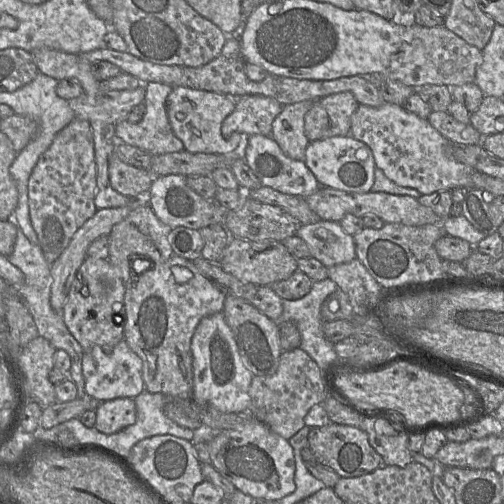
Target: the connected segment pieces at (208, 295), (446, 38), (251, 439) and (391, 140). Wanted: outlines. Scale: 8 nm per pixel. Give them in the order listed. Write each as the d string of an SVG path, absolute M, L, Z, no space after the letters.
M173 254L167 261L162 263L156 263L153 267L147 271L142 269L138 272L134 270L131 271L131 277L129 282L125 285L125 295L124 295L124 311L126 315L125 325L124 325L124 339L127 344L142 360L143 369L142 377L145 383L145 388L151 393L162 393L166 396L174 398L191 398L193 393L193 356L191 351L191 341L193 334L199 324L199 322L207 316L213 315L218 312L223 312L226 291L217 286L214 282L206 278L200 273L193 261L185 259L183 257Z
M405 22L405 31L399 49L392 55L388 67L375 77L398 81L415 89L425 84L455 87L475 82L476 69L481 62L482 52L478 48L467 44L443 25L428 28Z
M256 418L218 432L208 441L211 464L236 489L255 498L278 501L293 493L295 457L289 441Z
M386 102L379 107L359 104L351 116L349 135L366 144L373 154L376 167L400 186L416 189L422 195L452 191L457 187L471 188L471 174L475 170L456 160L451 153L452 144L427 119L406 111L402 106Z

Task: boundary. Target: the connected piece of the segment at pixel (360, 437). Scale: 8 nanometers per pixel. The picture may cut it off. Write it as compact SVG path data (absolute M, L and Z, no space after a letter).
M329 423L322 427L310 428L308 447L319 464L331 468L344 478L359 477L385 466L381 455L370 445L368 434L360 427Z

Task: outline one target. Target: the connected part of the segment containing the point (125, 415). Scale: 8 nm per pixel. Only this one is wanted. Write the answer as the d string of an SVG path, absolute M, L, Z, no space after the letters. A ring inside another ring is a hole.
M117 398L100 402L95 409L95 428L103 434L114 434L137 420L136 404L133 398Z

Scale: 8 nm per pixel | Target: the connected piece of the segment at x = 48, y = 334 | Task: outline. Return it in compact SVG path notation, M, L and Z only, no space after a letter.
M18 227L17 237L12 253L7 257L8 260L19 268L24 274L24 283L21 286L14 286L26 303L40 336L48 340L56 349L66 351L71 359L69 378L75 383L78 390L78 397L83 397L85 393L85 379L82 371L82 358L84 350L78 341L73 337L67 328L62 314L57 313L50 304L50 291L52 277L50 266L39 245L34 245Z

